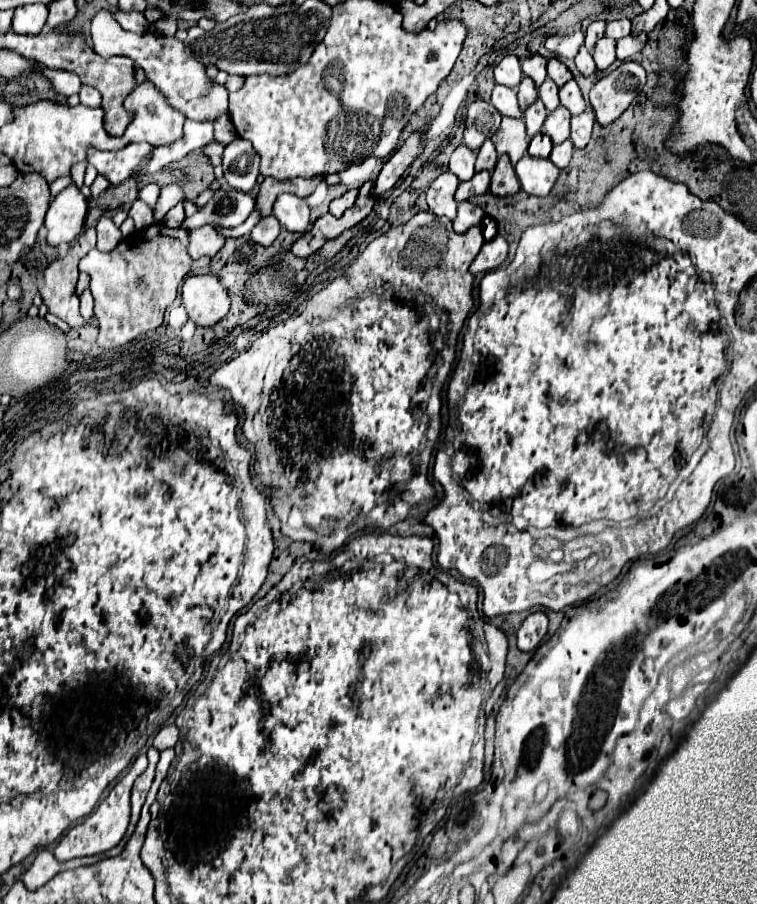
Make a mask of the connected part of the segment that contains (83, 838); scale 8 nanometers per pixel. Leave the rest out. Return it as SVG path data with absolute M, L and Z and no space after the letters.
M139 754L131 766L131 770L111 788L111 792L107 794L105 800L101 800L101 804L77 826L73 826L55 846L53 854L59 862L71 860L71 858L79 858L79 856L93 856L105 850L111 850L113 846L117 846L121 842L121 838L125 836L127 828L129 828L129 820L131 820L131 788L135 778L145 772L147 768L147 754Z

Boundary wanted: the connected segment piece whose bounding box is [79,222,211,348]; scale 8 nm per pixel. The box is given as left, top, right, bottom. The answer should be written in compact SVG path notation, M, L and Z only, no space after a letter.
M157 222L149 228L135 230L111 252L101 252L95 248L79 262L79 270L91 276L95 318L99 322L97 344L101 348L123 346L135 340L139 334L155 330L163 322L163 312L175 300L183 278L189 276L191 270L211 262L209 256L193 260L187 246L189 234L185 230L169 228L165 222Z

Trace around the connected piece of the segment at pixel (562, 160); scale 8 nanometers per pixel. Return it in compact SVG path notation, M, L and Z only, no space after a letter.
M565 140L563 144L553 146L549 160L551 160L557 168L567 168L567 164L571 162L571 154L573 154L573 150L575 150L573 144L571 144L569 140Z

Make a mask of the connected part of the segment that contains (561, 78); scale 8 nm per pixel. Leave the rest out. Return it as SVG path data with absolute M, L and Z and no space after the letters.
M551 58L549 60L549 64L547 64L547 74L549 74L549 78L557 84L557 86L563 86L563 84L567 84L573 76L571 76L571 72L569 72L569 68L565 66L565 64L561 64L557 58Z

